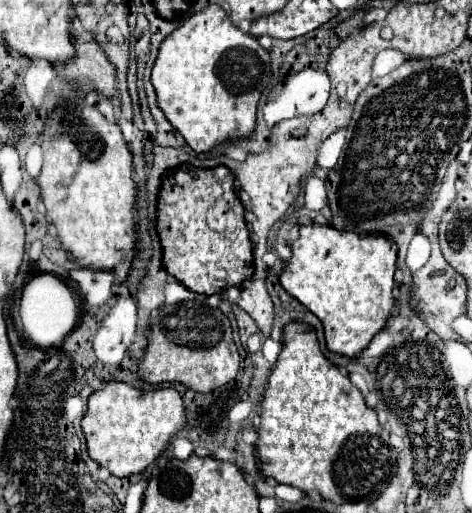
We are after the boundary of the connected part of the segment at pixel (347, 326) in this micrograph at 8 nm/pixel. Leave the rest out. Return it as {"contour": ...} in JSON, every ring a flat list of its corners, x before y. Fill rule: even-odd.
{"contour":[[310,224,300,226,300,236,290,248,292,256,278,276,282,288,320,318,330,352,354,358,390,318,396,244,386,236,362,236,352,230]]}

